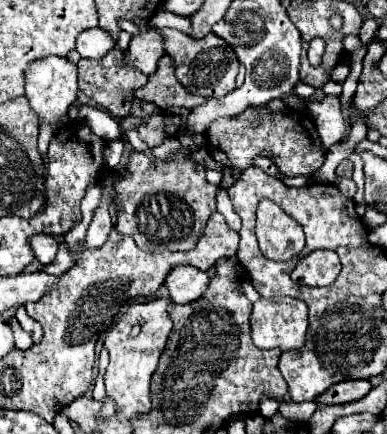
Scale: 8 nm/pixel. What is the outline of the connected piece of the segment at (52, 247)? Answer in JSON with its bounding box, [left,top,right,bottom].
[30,234,58,264]

